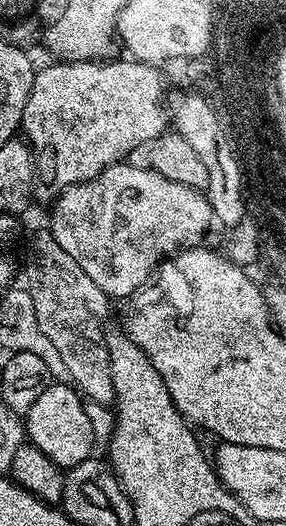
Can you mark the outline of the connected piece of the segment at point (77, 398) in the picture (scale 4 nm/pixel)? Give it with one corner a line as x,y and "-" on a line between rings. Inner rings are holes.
52,381
48,383
45,393
33,401
33,405
25,412
25,435
33,445
39,449
58,467
70,469
81,461
92,458
91,446
95,443
95,427
91,424
91,415
87,412
88,404
84,396
70,382

